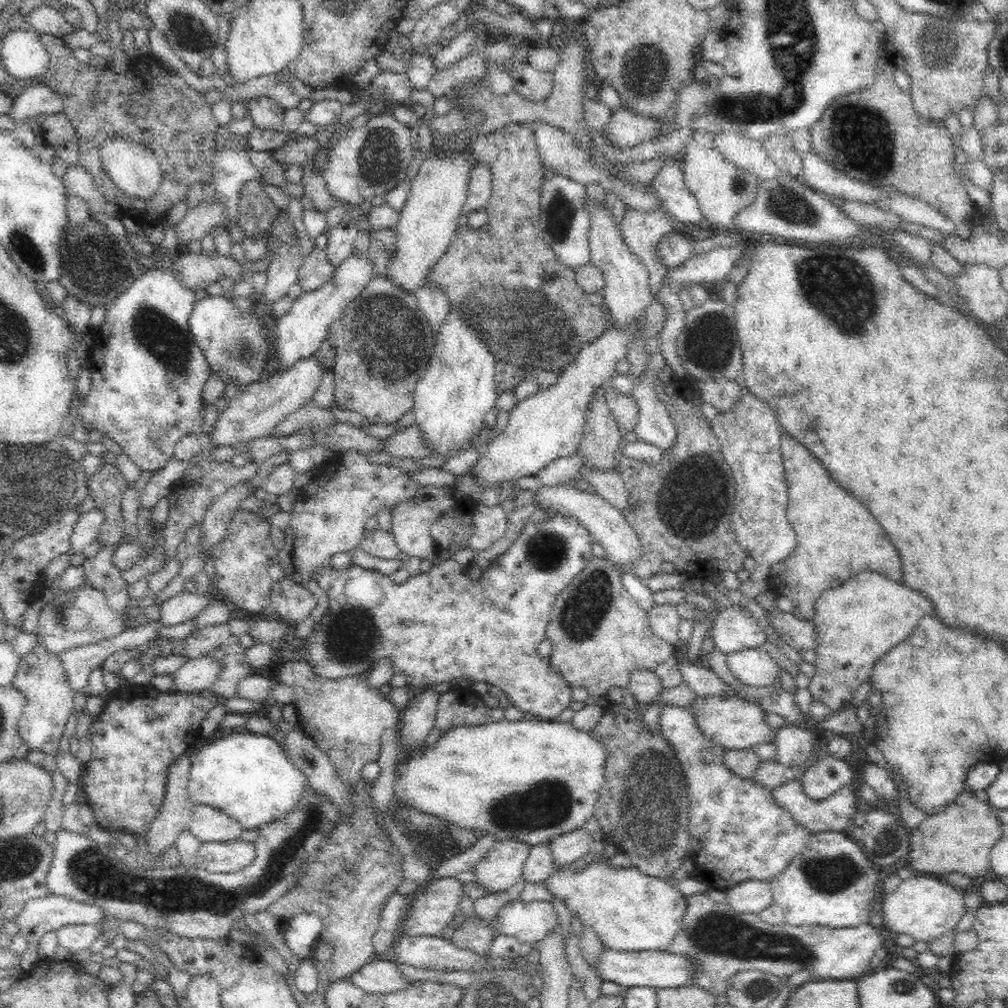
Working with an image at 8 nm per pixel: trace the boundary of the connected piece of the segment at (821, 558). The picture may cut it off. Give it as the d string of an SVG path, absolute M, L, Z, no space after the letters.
M782 435L781 453L787 484L786 517L797 542L787 558L771 566L769 593L791 599L793 615L812 621L820 596L839 588L859 572L877 572L904 585L900 556L868 508L842 488L810 450L790 435Z

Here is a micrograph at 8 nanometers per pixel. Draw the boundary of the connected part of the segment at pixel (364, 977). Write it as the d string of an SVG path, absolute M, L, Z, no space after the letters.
M378 958L362 966L348 980L360 987L365 995L397 992L398 988L404 988L409 984L400 975L395 960Z

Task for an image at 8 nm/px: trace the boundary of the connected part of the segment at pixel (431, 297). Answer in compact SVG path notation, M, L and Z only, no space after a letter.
M422 287L415 291L418 309L426 314L428 324L432 326L434 337L440 335L444 322L450 310L448 299L442 289L432 289L432 287Z

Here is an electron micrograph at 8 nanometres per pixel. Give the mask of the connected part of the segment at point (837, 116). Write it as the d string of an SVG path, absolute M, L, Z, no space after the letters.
M884 56L883 60L877 64L875 80L873 84L870 84L870 87L862 89L858 92L858 94L850 94L850 96L846 96L846 98L840 98L836 104L832 104L832 106L830 106L830 110L828 110L828 142L840 142L839 171L841 174L844 172L846 177L852 178L856 181L862 180L862 182L868 182L868 184L874 186L875 188L883 188L883 190L894 188L895 193L902 193L902 195L906 195L914 199L920 199L928 203L930 207L936 209L936 211L940 211L940 213L944 214L944 216L948 217L948 219L954 223L953 234L955 234L955 236L952 237L953 239L967 241L970 238L971 232L974 228L974 224L972 223L972 214L974 214L974 208L976 205L970 199L966 190L959 184L957 174L953 168L955 165L955 154L952 135L948 132L948 129L946 129L942 122L924 119L924 117L920 117L920 115L914 111L911 94L909 92L905 92L896 85L894 67L891 64L886 63Z

